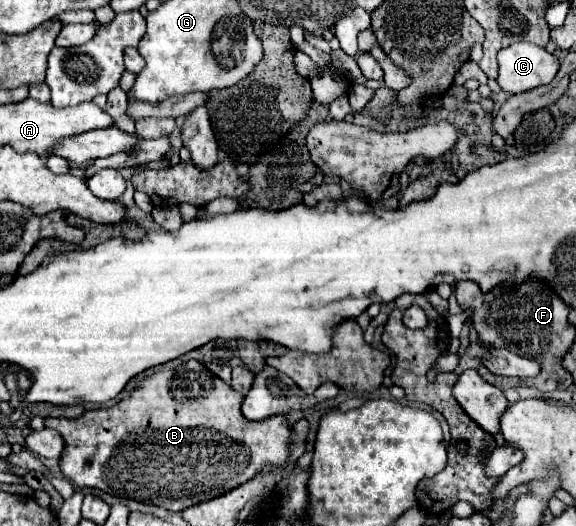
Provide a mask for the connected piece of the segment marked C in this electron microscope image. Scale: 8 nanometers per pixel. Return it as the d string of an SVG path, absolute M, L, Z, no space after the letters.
M516 43L498 53L498 83L504 91L516 95L532 87L548 85L560 67L556 55L532 43Z

